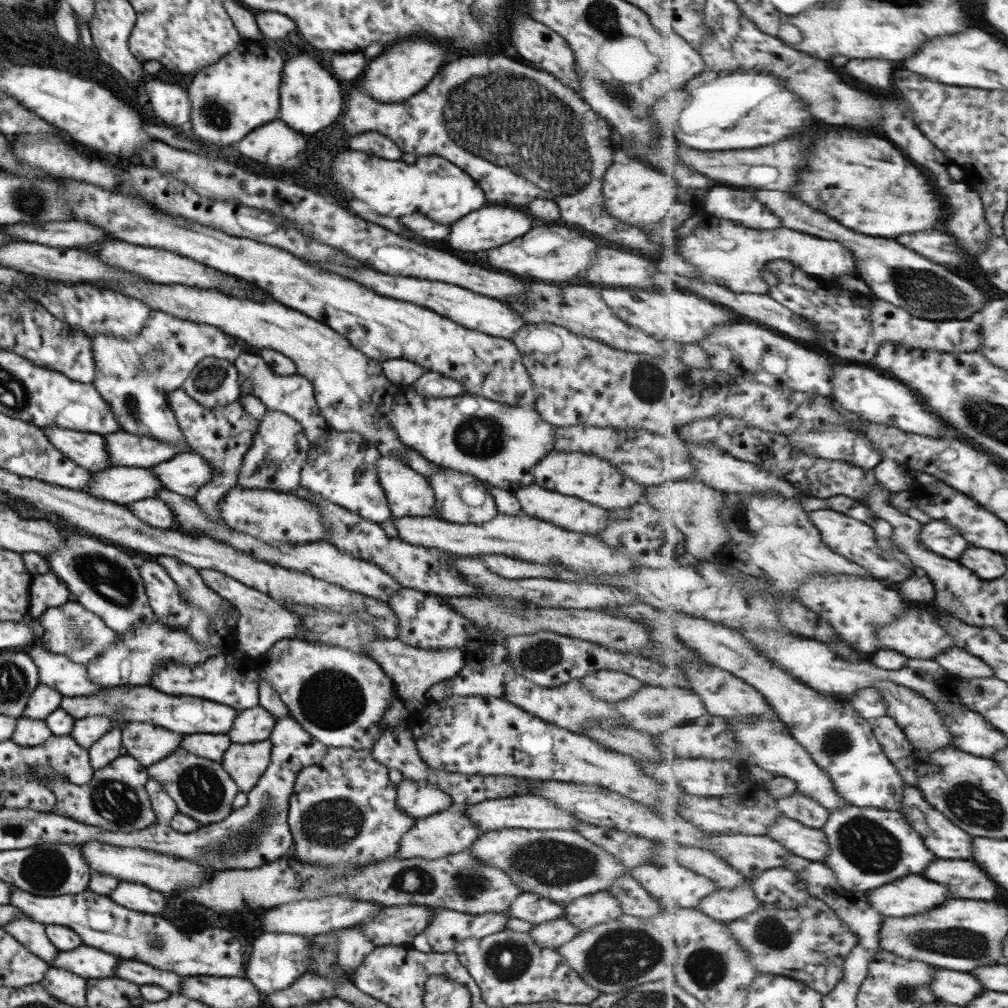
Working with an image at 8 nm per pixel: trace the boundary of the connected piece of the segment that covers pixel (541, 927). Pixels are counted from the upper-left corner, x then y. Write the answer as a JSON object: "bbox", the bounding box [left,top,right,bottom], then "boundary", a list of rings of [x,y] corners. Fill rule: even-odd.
{"bbox":[527,917,578,949],"boundary":[[[561,917],[532,925],[527,933],[539,946],[556,949],[571,940],[578,932],[575,925]]]}

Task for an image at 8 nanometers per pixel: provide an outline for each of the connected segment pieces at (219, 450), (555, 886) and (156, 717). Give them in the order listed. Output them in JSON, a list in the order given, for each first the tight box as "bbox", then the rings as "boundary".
[{"bbox":[168,388,258,522],"boundary":[[[180,388],[168,394],[168,403],[173,411],[177,427],[189,446],[189,452],[198,454],[210,466],[208,482],[201,485],[192,498],[210,521],[221,522],[218,515],[220,498],[223,498],[223,495],[236,485],[243,455],[249,448],[251,436],[256,432],[258,422],[246,414],[238,401],[235,404],[228,403],[225,406],[205,408],[189,398]]]},{"bbox":[471,829,629,907],"boundary":[[[502,829],[488,831],[471,844],[471,854],[501,870],[521,890],[565,907],[576,898],[603,891],[614,878],[629,872],[600,847],[572,830]]]},{"bbox":[59,686,238,734],"boundary":[[[125,686],[125,688],[113,688],[113,690],[97,691],[89,696],[65,697],[59,703],[70,717],[74,719],[87,716],[106,716],[119,722],[149,722],[153,726],[161,726],[165,730],[177,732],[177,734],[195,734],[195,732],[207,732],[207,734],[226,734],[233,724],[233,718],[238,711],[227,706],[221,706],[217,702],[205,702],[201,698],[181,698],[181,696],[167,696],[153,688],[145,686]]]}]

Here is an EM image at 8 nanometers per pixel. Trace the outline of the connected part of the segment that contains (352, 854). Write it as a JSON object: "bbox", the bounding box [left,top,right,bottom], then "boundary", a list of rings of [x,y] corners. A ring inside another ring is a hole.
{"bbox":[287,748,415,865],"boundary":[[[329,748],[317,765],[301,767],[287,801],[287,826],[292,837],[290,855],[310,865],[366,864],[396,854],[401,838],[415,824],[414,819],[397,807],[396,785],[388,780],[388,768],[375,763],[369,749]]]}

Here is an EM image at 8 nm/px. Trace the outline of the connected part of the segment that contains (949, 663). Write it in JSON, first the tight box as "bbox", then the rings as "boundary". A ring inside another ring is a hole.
{"bbox":[936,646,995,680],"boundary":[[[957,646],[939,654],[936,662],[959,680],[987,678],[995,674],[994,667],[989,663]]]}

